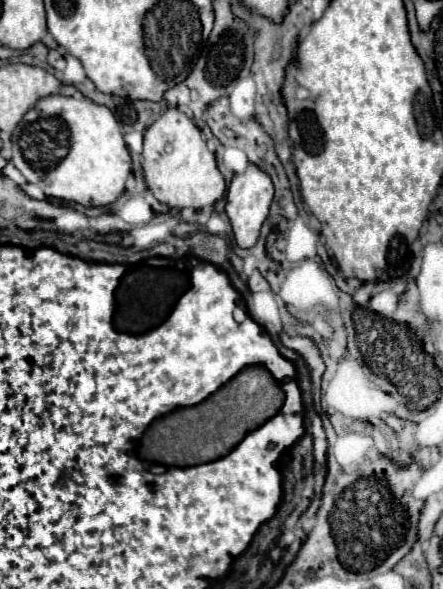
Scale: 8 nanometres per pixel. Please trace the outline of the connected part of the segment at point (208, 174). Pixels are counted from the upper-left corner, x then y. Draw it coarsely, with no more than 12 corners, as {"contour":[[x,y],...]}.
{"contour":[[168,109],[144,133],[144,179],[170,209],[204,209],[224,177],[200,129]]}

